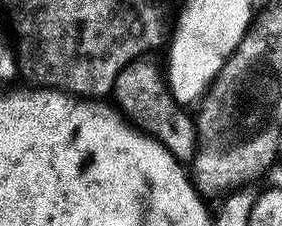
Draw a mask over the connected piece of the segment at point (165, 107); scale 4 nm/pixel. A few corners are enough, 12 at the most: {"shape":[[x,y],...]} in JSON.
{"shape":[[149,59],[119,71],[111,97],[129,125],[177,161],[197,154]]}

